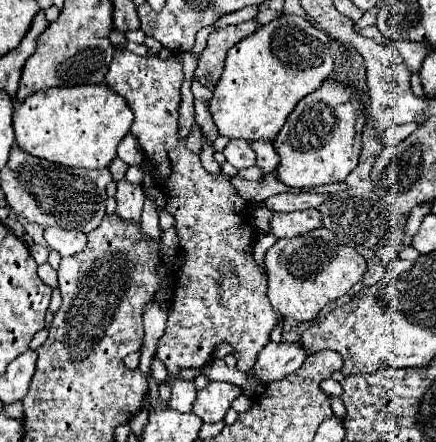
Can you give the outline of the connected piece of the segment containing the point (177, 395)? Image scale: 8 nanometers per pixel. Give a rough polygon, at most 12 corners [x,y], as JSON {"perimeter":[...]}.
{"perimeter":[[175,380],[171,384],[169,408],[191,412],[195,400],[193,380]]}

